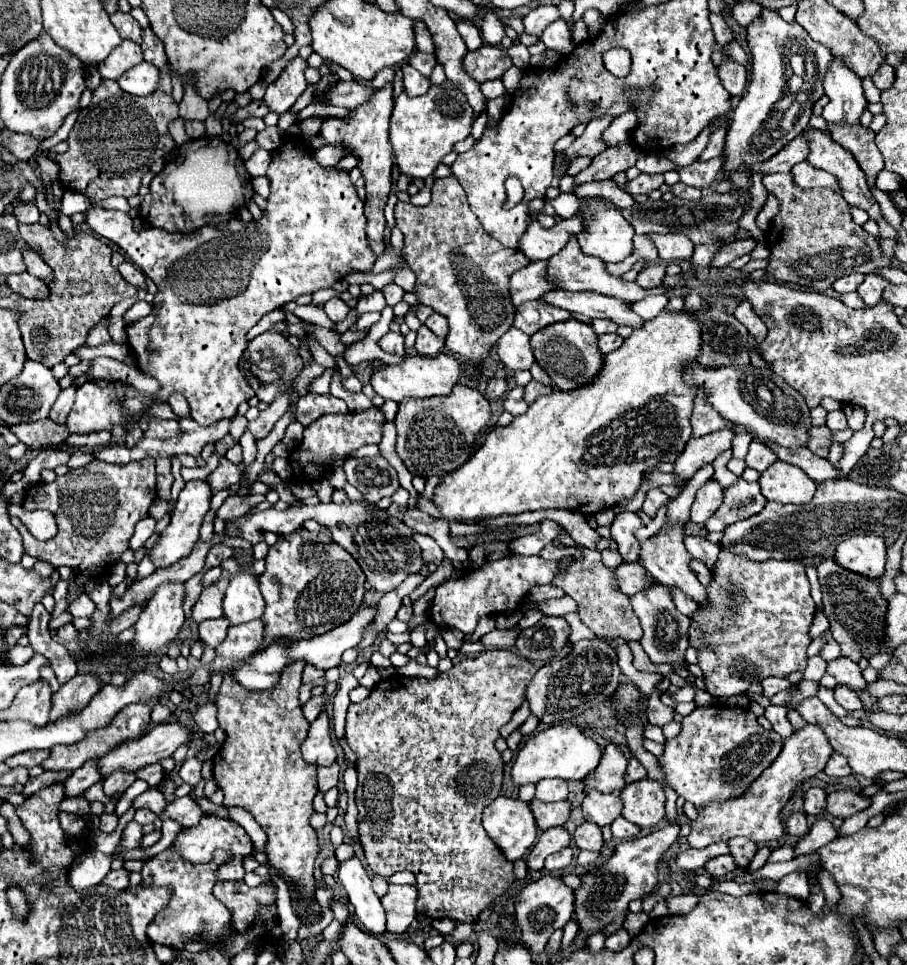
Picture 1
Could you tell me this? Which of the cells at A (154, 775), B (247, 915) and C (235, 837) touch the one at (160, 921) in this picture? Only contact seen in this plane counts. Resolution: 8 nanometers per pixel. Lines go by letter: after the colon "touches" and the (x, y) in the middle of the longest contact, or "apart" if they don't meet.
A: apart
B: touches (225, 907)
C: touches (189, 861)

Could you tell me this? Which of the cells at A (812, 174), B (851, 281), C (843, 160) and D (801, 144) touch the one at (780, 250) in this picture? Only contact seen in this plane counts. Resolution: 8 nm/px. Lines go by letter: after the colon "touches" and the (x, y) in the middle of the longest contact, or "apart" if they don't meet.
A: touches (812, 187)
B: touches (847, 275)
C: touches (845, 199)
D: touches (776, 172)

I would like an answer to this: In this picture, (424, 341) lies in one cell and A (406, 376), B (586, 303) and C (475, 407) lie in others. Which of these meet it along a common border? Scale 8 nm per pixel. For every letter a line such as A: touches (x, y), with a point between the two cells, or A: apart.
A: touches (426, 355)
B: apart
C: apart

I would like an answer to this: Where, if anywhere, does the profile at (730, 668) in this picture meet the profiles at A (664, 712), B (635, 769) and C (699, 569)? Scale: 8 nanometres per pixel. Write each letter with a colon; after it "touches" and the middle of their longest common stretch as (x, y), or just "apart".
A: apart
B: apart
C: touches (710, 581)

